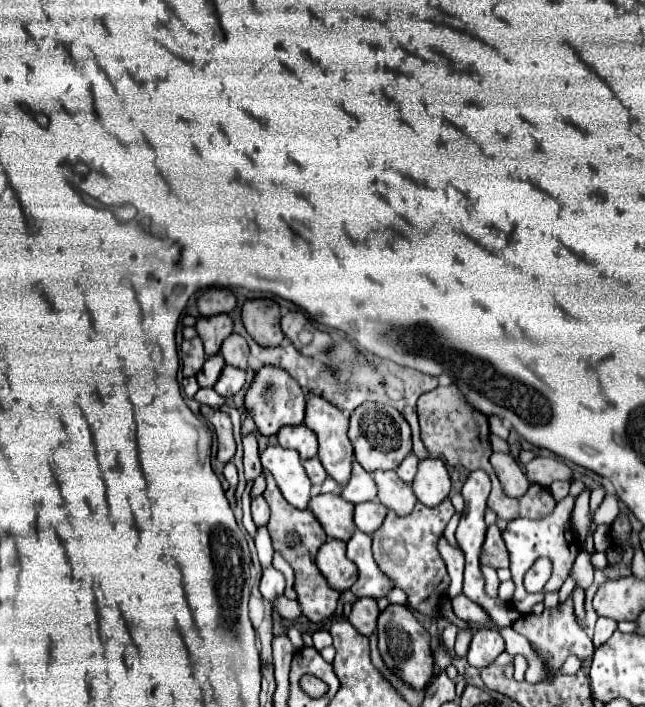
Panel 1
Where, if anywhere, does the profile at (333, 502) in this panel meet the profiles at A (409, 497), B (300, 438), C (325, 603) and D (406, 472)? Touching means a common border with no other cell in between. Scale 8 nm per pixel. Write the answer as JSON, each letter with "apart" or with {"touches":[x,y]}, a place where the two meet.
{"A":"apart","B":"apart","C":{"touches":[318,521]},"D":"apart"}

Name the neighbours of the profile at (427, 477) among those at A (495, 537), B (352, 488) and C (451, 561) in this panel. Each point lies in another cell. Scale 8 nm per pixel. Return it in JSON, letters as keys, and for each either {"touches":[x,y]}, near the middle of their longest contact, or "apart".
{"A":"apart","B":"apart","C":"apart"}

